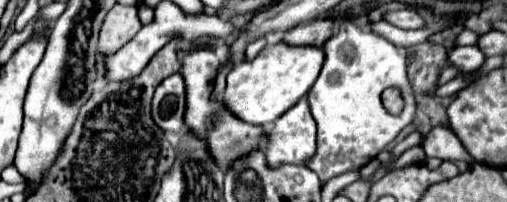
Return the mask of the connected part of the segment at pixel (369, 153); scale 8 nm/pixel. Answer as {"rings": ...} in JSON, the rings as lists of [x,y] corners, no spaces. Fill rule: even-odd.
{"rings":[[[346,20],[340,24],[340,32],[326,40],[322,50],[324,66],[308,92],[310,110],[318,124],[316,154],[306,162],[306,166],[322,178],[322,184],[326,184],[330,178],[348,170],[358,170],[374,160],[398,136],[398,132],[412,122],[416,104],[412,84],[406,76],[406,56],[380,34],[362,32],[354,22]],[[332,72],[338,72],[340,76],[334,84],[328,82]],[[386,88],[400,88],[402,92],[404,110],[396,116],[388,114],[382,106],[380,94]]]}

